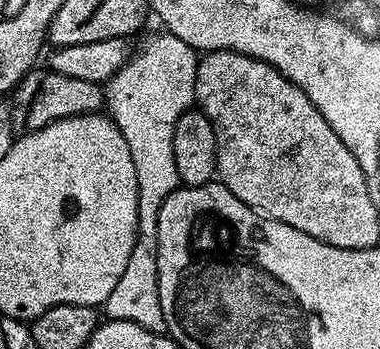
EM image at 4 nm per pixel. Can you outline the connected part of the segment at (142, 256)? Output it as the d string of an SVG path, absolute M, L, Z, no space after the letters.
M167 31L159 32L160 33L150 34L137 49L135 46L134 52L129 56L128 62L103 86L107 112L110 114L112 122L118 127L118 131L122 131L122 139L126 139L126 147L130 147L130 159L134 159L134 171L138 175L138 219L136 220L136 242L134 243L134 251L130 251L130 260L126 262L126 271L122 271L122 275L118 278L118 283L114 287L114 291L110 291L110 295L104 300L102 313L104 312L103 316L110 321L133 321L155 333L164 333L162 303L158 299L158 259L156 258L158 215L160 214L162 203L166 203L166 199L175 189L181 188L178 166L174 163L174 127L178 123L178 119L181 115L188 109L193 108L196 100L196 63L198 60L198 53L197 50L192 49L186 43L182 43L182 39L178 39L172 33Z

